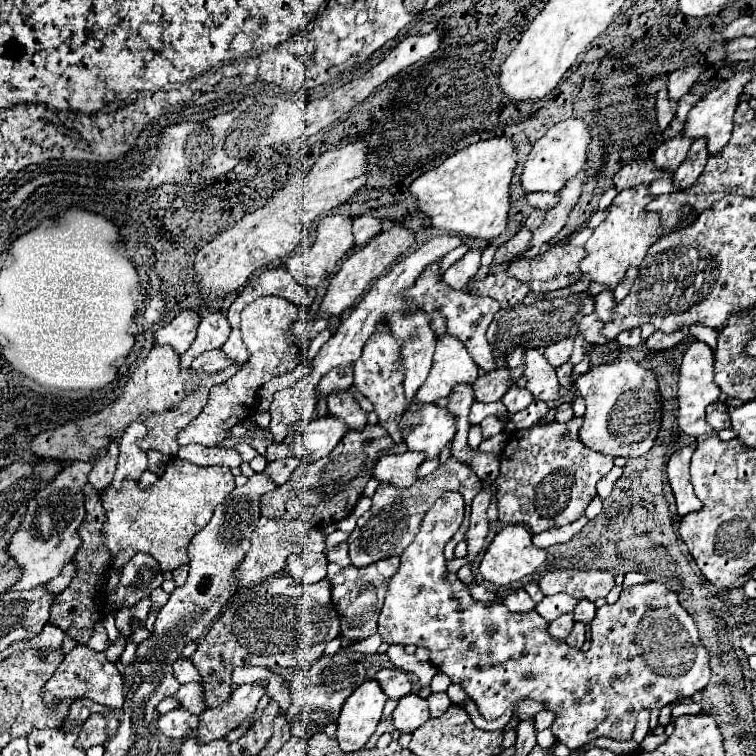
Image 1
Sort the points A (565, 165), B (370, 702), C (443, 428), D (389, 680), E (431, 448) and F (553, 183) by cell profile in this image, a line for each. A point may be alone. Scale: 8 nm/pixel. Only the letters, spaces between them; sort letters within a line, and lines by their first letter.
A F
B
C E
D

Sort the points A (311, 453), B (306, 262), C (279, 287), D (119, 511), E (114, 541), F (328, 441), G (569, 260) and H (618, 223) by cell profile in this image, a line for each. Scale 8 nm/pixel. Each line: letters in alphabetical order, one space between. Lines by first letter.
A F
B
C
D E
G
H

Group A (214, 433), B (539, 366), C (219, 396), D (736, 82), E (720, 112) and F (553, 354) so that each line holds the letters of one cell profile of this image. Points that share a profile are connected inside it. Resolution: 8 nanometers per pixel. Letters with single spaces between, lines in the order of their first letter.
A C
B
D E
F

